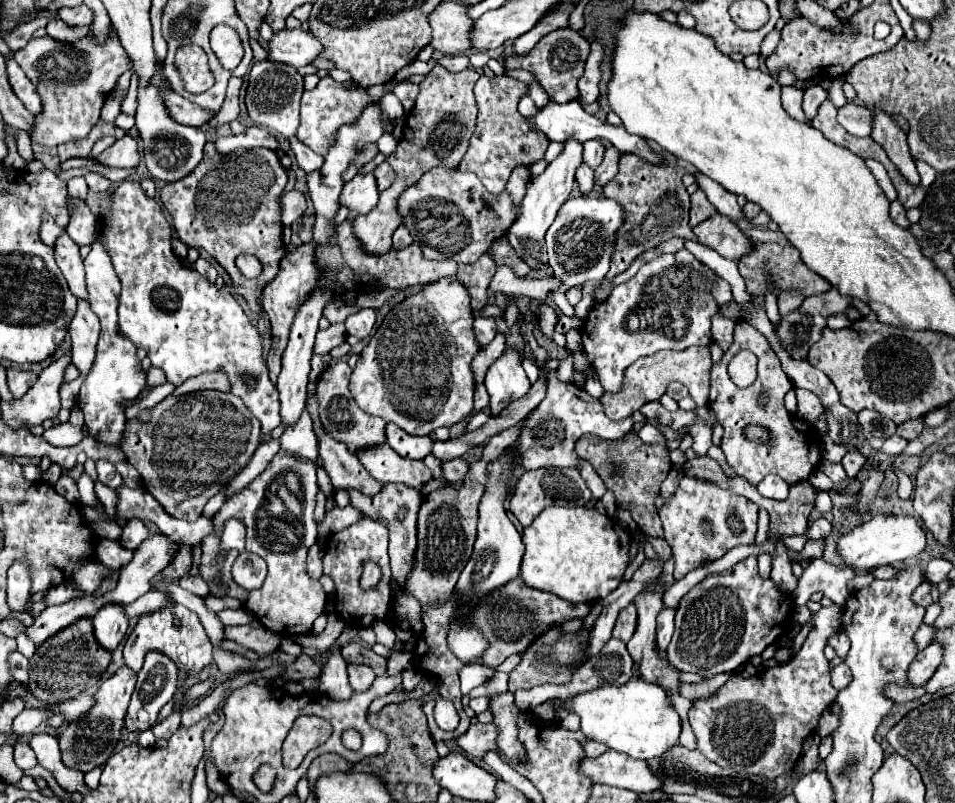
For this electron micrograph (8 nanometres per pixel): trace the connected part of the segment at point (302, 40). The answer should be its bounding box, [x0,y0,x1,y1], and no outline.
[268,29,324,65]

